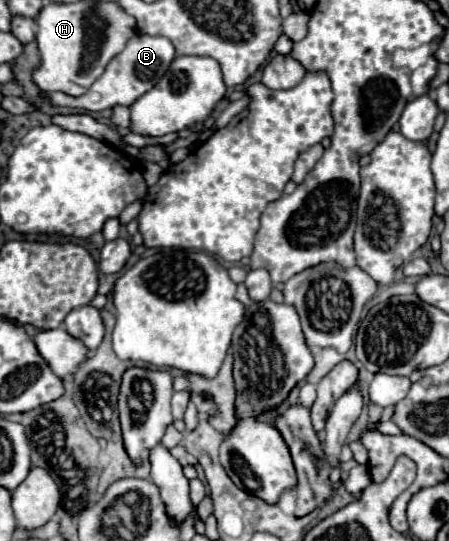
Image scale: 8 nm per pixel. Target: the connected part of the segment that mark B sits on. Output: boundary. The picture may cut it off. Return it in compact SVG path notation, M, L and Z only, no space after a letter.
M136 34L128 40L126 48L106 66L104 74L90 86L90 90L82 96L68 96L64 92L48 92L52 104L56 106L70 106L70 108L82 108L86 112L100 112L106 108L112 108L116 104L130 106L136 98L140 98L144 92L148 92L156 82L166 74L168 66L176 58L176 50L168 38L162 36L148 36L148 34Z

